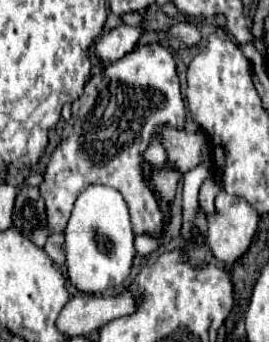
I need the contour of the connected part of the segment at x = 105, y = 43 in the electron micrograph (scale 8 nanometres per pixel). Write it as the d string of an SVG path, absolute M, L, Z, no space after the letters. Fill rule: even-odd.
M129 26L105 32L95 44L95 58L105 66L121 60L127 52L131 52L137 46L141 32L143 32L141 28L129 28Z

